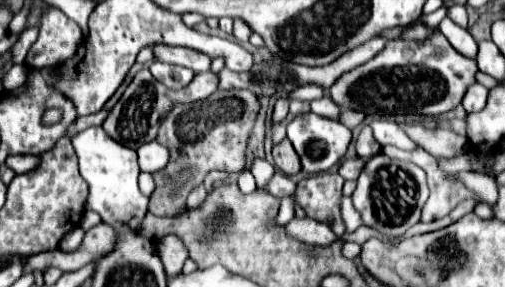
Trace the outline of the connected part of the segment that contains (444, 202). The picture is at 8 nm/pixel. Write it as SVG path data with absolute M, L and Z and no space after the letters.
M383 147L383 153L387 153L391 159L411 161L425 171L427 185L429 185L429 199L423 205L421 221L433 221L433 219L445 217L459 201L469 199L469 197L477 197L473 191L469 191L461 183L449 181L447 173L443 173L439 169L437 159L421 147L415 151L401 151L397 147Z

